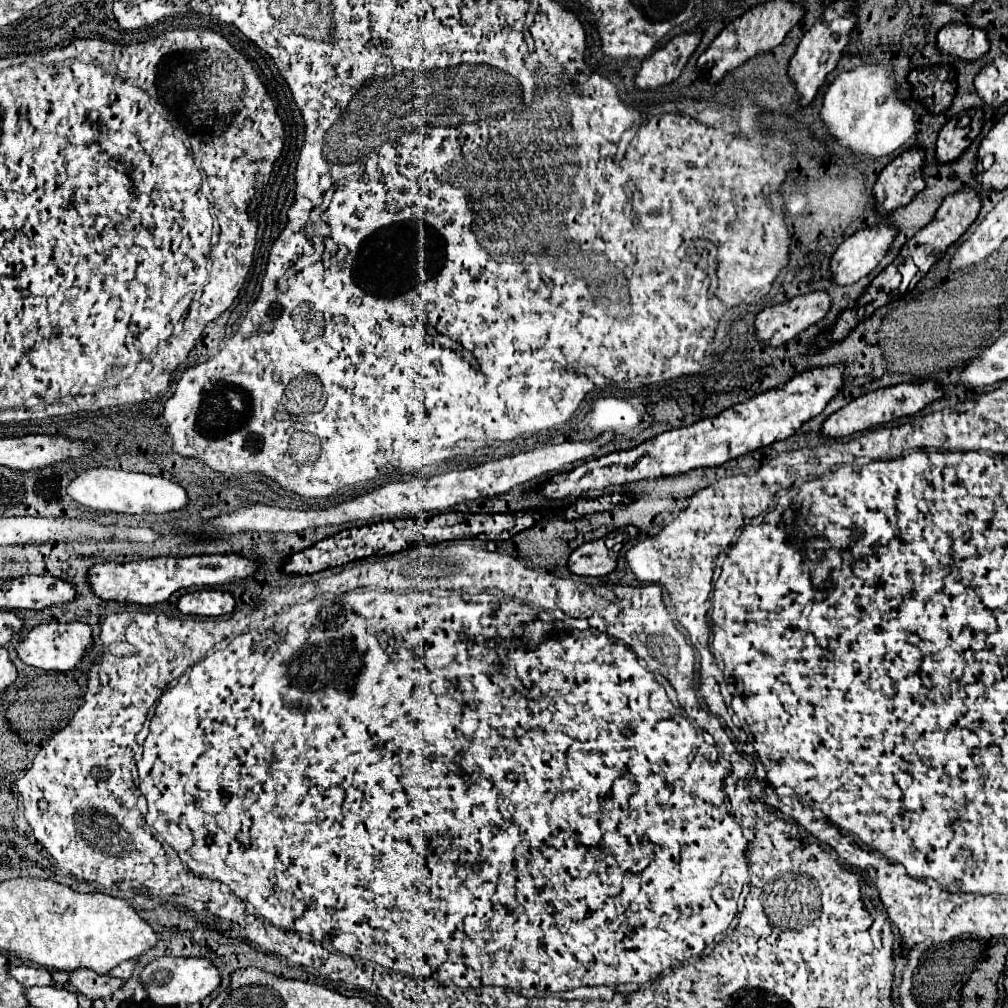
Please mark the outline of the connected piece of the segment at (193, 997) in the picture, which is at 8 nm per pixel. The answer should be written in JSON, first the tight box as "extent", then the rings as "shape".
{"extent":[138,958,220,1006],"shape":[[[154,958],[138,976],[140,986],[148,992],[148,998],[158,1006],[176,1006],[180,1002],[194,1004],[204,1000],[220,984],[220,974],[208,958]]]}

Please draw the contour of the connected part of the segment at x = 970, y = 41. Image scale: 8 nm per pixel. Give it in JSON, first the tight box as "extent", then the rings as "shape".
{"extent":[936,24,990,62],"shape":[[[948,24],[938,32],[936,48],[940,54],[960,58],[964,62],[974,62],[974,60],[980,60],[990,46],[988,46],[986,30]]]}

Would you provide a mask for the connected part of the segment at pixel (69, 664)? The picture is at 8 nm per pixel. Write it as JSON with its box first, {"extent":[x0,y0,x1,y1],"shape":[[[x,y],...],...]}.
{"extent":[16,622,94,672],"shape":[[[46,622],[46,624],[38,624],[26,636],[26,640],[16,646],[16,652],[18,652],[20,660],[28,666],[66,672],[66,670],[76,668],[92,646],[94,646],[92,630],[86,622]]]}

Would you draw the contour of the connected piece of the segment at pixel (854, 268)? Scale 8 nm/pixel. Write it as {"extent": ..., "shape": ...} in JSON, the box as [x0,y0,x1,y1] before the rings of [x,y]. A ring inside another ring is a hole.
{"extent":[830,224,896,286],"shape":[[[880,224],[844,240],[830,260],[830,282],[848,286],[870,274],[888,252],[894,234],[896,232],[890,226]]]}

